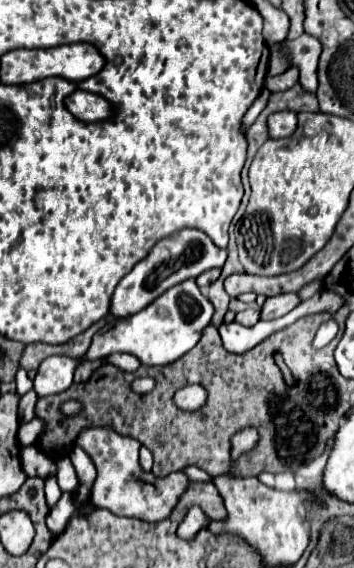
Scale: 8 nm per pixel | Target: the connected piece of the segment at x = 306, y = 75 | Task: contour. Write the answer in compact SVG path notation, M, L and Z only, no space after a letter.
M303 34L297 40L285 42L285 46L291 56L291 64L299 66L301 70L299 82L309 92L315 92L317 90L317 60L321 54L321 42L311 34Z

